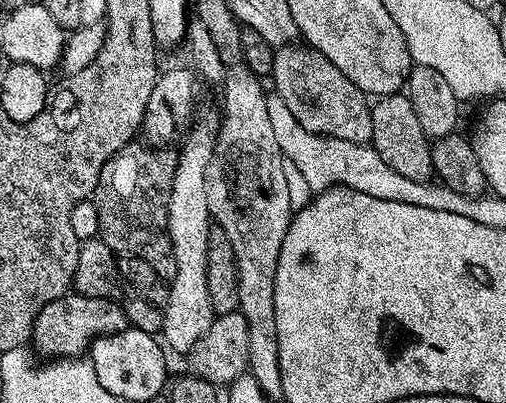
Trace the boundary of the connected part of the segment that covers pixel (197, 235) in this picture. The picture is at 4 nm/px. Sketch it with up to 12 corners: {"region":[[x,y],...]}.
{"region":[[201,111],[178,148],[168,233],[176,269],[162,340],[191,353],[214,319],[206,166],[219,111]]}

